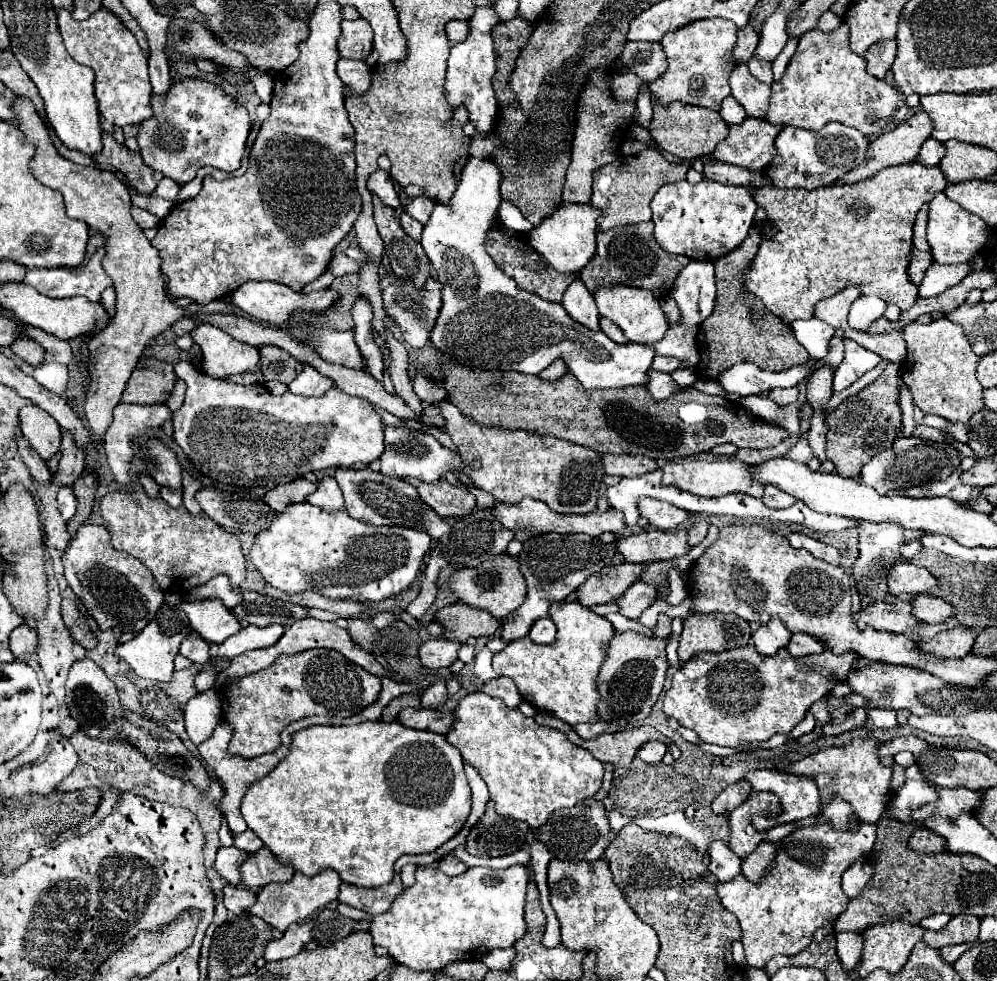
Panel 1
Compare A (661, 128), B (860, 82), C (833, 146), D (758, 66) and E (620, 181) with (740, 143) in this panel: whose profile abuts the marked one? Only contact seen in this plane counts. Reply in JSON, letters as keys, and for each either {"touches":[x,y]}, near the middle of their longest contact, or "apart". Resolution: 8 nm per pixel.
{"A":{"touches":[720,140]},"B":{"touches":[774,124]},"C":{"touches":[775,149]},"D":"apart","E":"apart"}

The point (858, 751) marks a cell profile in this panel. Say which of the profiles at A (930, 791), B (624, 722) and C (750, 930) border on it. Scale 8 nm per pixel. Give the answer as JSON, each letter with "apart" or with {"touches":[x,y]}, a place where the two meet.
{"A":{"touches":[888,805]},"B":"apart","C":{"touches":[867,822]}}

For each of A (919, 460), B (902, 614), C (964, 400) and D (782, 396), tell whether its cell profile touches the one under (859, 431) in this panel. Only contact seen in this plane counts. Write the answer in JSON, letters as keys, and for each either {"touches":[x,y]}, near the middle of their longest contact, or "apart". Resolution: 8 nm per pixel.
{"A":{"touches":[877,454]},"B":"apart","C":{"touches":[900,373]},"D":"apart"}

